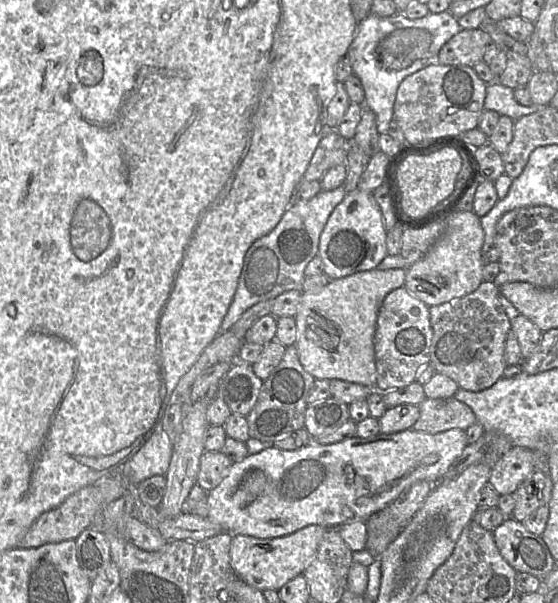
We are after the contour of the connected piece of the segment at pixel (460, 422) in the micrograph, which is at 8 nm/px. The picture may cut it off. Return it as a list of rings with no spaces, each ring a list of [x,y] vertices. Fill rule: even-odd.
[[[455,397],[426,398],[418,405],[420,416],[412,429],[436,434],[449,429],[466,430],[475,424],[476,417],[470,407]]]

